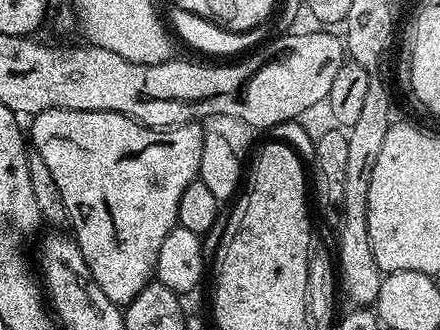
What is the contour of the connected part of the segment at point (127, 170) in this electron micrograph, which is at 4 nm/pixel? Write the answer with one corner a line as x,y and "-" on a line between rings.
43,109
41,113
35,114
31,118
32,133
30,129
31,148
42,155
43,162
50,169
58,191
62,195
62,203
68,212
70,228
72,227
74,240
78,248
82,251
82,259
86,259
88,276
98,287
102,287
102,295
110,299
115,305
127,306
129,301
133,301
153,280
156,271
156,260
158,259
159,247
166,239
170,231
178,225
176,216
178,215
178,199
182,197
182,191
197,180
200,176
200,164
202,163
202,143
204,142
205,131
199,124
189,123
187,125
173,125
167,129
153,129
150,125
141,125
140,122
127,117
121,113
107,113
106,111
74,111
73,109

